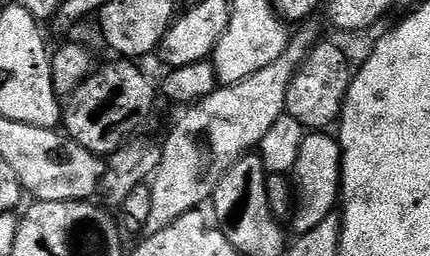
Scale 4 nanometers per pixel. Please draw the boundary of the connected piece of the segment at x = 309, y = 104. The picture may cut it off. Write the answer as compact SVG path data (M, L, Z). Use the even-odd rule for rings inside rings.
M326 40L316 42L307 51L307 59L299 65L299 71L289 84L286 117L300 122L307 132L330 131L343 114L352 77L353 65L341 47Z

